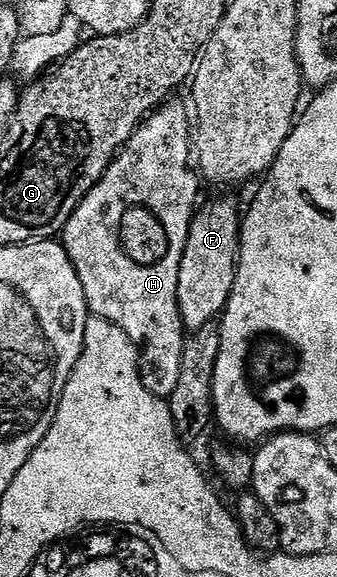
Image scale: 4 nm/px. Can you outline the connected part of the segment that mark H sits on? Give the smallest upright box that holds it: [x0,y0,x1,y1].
[62,101,202,400]

